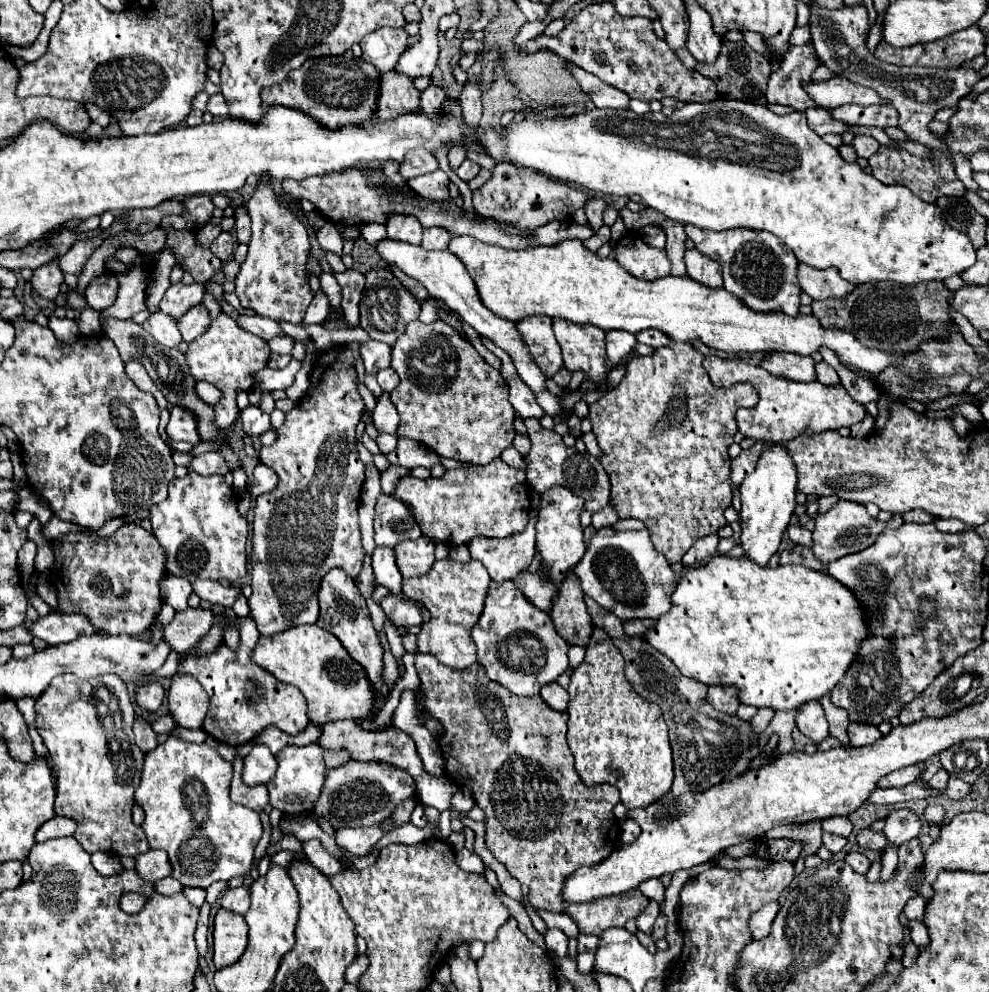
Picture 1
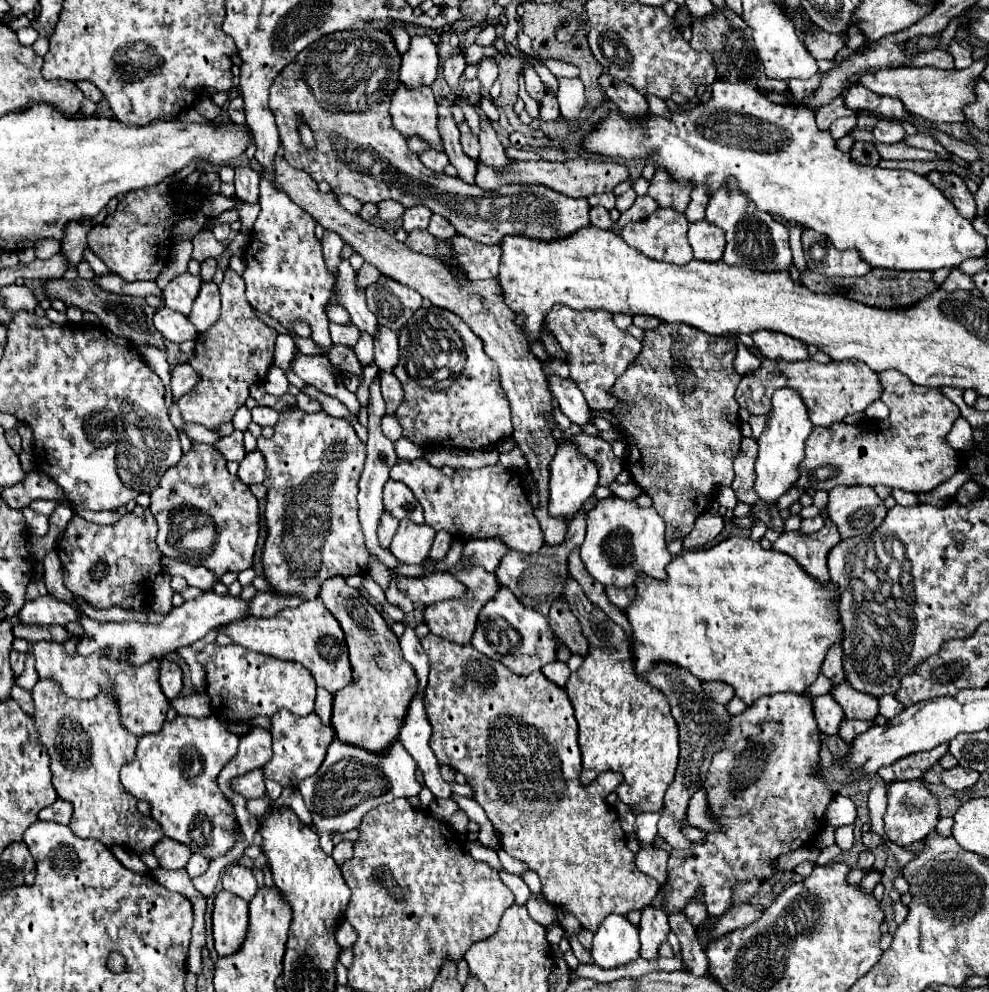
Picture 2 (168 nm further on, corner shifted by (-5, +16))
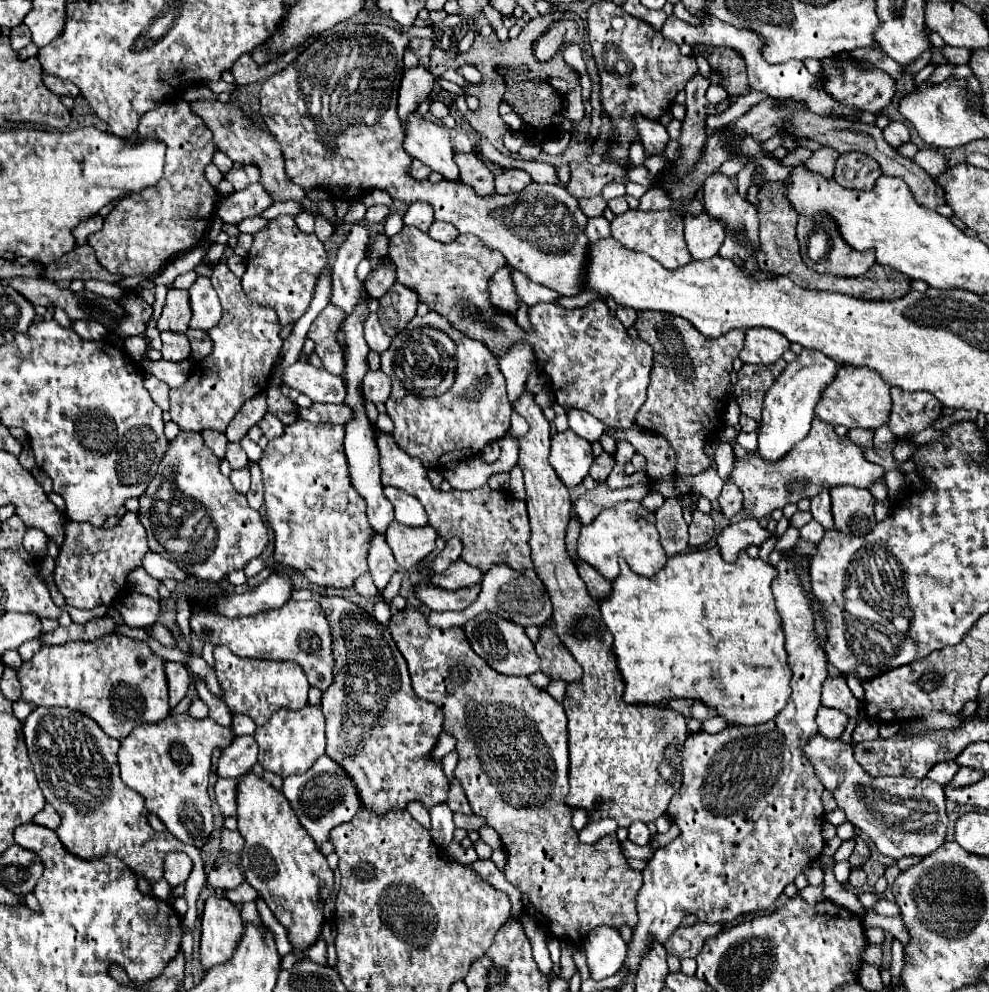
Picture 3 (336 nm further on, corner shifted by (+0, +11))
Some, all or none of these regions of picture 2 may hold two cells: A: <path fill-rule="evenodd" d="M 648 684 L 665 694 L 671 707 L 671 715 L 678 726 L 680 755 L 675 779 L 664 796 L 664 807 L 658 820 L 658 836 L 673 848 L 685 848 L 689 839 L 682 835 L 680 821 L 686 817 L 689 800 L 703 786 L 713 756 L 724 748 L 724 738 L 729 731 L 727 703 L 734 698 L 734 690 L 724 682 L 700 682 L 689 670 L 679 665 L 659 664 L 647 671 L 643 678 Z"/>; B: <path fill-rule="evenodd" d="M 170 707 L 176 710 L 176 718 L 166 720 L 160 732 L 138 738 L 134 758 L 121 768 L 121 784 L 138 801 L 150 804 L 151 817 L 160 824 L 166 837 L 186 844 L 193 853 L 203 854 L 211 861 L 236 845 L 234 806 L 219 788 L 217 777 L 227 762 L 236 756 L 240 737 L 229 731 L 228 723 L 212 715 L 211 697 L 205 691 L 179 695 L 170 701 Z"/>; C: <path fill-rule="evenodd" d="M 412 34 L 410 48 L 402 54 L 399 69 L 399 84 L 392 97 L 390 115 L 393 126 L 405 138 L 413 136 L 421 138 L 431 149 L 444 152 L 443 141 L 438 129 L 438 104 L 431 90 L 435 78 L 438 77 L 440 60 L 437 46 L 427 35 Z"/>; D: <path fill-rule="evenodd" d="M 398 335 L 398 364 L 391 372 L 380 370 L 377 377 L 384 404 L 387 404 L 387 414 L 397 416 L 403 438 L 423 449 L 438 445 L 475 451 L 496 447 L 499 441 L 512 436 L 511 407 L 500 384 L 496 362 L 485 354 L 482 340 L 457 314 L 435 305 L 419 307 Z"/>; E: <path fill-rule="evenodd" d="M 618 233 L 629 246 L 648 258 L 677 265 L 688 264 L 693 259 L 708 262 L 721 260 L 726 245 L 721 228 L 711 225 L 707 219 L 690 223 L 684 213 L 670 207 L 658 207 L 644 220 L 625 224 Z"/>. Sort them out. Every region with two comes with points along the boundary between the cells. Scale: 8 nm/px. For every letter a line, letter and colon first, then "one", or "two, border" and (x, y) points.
A: two, border (702, 683), (702, 690), (714, 701), (725, 706)
B: two, border (177, 715), (191, 715), (193, 717), (211, 715)
C: two, border (399, 83), (401, 82), (407, 88), (416, 88), (421, 85), (429, 87)
D: two, border (392, 370), (403, 392), (403, 397), (395, 413)
E: two, border (690, 223), (687, 227), (687, 241), (694, 258)

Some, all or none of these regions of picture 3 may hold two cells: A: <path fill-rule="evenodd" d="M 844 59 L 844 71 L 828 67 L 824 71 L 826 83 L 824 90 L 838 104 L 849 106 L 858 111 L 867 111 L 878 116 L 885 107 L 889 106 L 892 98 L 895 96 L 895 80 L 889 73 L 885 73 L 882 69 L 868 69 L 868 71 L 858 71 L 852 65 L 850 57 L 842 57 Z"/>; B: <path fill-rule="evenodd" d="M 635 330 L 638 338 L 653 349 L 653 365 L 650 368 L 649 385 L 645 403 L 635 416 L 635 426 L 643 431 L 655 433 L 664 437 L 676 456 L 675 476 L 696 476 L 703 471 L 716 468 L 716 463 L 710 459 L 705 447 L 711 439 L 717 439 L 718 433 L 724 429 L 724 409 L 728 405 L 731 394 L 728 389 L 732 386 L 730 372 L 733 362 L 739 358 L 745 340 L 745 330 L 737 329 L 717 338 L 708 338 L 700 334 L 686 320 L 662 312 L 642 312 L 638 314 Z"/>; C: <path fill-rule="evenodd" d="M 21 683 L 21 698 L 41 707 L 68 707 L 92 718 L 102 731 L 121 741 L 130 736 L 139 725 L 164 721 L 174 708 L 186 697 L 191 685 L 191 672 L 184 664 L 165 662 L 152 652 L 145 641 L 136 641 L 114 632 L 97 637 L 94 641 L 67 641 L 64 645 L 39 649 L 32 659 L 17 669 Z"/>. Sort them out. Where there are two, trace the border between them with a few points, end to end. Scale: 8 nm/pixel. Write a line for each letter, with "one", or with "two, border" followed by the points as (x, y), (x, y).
A: one
B: one
C: two, border (165, 662), (163, 670), (168, 692), (168, 703), (171, 707)

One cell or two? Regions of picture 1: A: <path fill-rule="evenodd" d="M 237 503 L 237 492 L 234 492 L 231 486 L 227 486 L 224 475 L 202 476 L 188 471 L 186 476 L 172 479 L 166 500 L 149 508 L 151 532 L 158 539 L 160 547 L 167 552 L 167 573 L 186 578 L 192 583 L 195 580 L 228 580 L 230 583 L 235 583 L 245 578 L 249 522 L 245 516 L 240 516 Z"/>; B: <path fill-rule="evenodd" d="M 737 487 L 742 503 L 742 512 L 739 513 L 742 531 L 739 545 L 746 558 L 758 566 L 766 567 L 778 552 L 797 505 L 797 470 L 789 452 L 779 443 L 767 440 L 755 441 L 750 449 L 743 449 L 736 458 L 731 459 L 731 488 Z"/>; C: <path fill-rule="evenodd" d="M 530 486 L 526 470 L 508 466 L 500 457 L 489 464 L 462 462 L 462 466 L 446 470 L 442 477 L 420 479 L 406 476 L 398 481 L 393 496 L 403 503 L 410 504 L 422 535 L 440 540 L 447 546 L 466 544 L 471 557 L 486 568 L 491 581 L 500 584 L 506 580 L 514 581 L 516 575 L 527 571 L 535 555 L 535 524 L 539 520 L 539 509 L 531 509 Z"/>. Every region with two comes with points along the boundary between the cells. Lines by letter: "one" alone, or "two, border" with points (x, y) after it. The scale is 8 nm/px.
A: one
B: two, border (773, 444), (759, 456), (755, 467), (739, 486)
C: two, border (531, 509), (528, 512), (527, 522), (521, 531), (501, 538), (476, 535), (464, 543)

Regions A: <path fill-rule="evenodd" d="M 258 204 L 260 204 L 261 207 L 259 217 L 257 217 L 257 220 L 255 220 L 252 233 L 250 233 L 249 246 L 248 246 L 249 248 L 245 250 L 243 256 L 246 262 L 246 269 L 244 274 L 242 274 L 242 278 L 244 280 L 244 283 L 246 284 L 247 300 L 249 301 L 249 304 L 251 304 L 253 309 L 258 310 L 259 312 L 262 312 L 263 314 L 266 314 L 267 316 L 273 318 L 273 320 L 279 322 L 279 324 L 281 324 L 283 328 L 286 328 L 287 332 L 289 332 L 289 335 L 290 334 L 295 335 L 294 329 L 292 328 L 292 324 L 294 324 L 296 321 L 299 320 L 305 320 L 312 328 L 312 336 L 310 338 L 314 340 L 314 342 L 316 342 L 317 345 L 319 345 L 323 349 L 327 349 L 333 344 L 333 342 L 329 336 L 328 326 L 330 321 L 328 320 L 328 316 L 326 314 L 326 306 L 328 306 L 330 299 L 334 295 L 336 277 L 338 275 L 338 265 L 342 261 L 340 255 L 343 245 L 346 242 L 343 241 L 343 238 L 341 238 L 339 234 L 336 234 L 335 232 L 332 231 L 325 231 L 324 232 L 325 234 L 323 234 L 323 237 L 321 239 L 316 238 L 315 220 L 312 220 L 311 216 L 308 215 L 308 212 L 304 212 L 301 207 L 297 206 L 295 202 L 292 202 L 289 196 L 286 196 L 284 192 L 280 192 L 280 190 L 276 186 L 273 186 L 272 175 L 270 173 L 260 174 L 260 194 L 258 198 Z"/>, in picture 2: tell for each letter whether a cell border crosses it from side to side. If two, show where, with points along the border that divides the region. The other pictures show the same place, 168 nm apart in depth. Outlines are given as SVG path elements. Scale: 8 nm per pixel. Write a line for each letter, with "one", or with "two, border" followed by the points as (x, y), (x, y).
A: two, border (320, 239), (324, 261), (336, 276)

